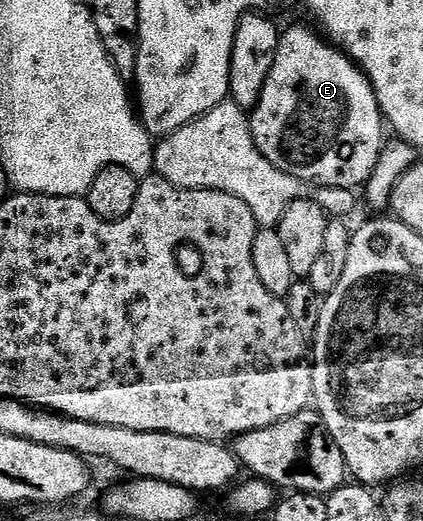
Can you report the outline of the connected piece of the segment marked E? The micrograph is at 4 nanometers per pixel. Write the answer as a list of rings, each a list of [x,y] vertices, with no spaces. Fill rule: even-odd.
[[[293,26],[281,34],[275,64],[267,76],[261,99],[249,114],[249,127],[259,152],[263,152],[275,168],[314,186],[331,186],[335,190],[361,188],[373,175],[387,126],[368,76],[344,52],[309,26]]]

